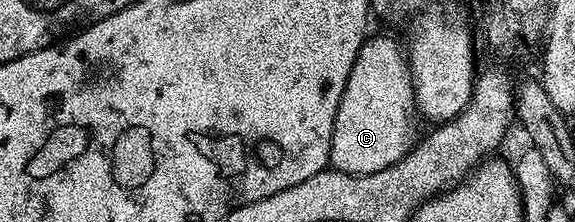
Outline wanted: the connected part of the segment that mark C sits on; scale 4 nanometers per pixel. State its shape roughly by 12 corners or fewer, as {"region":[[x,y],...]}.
{"region":[[364,39],[333,121],[329,163],[377,173],[413,146],[409,60]]}

